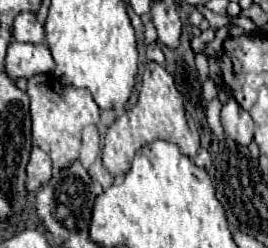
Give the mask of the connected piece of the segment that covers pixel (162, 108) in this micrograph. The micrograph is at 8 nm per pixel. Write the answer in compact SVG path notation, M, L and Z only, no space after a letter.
M149 62L143 72L143 82L141 82L137 104L107 128L105 144L103 144L105 168L113 176L123 176L131 168L131 160L135 152L155 140L175 142L187 158L195 158L199 152L199 136L193 134L187 124L183 100L181 100L179 90L175 88L173 76L161 64Z

